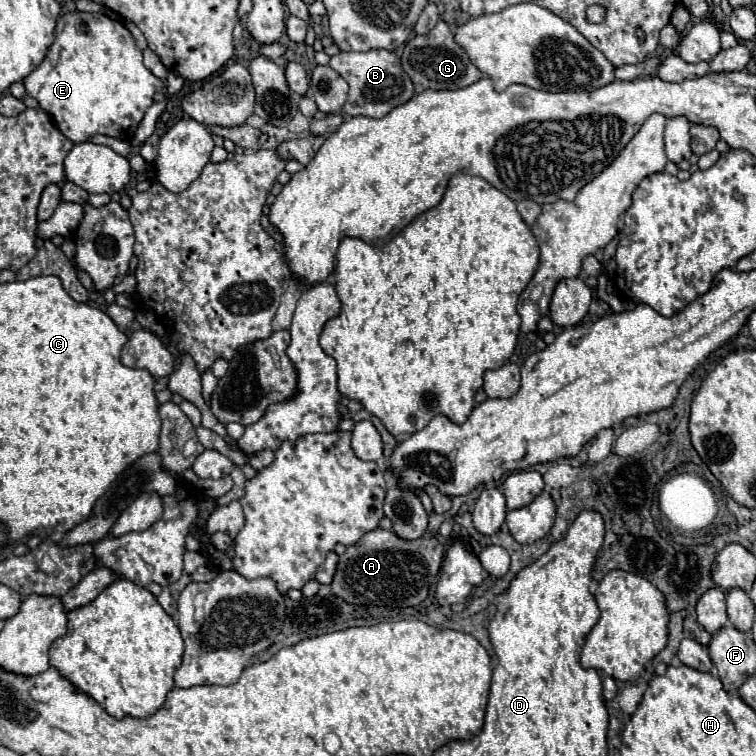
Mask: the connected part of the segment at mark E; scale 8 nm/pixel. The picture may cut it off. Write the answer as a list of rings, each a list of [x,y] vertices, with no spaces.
[[[69,11],[61,17],[61,27],[57,31],[55,43],[49,47],[41,65],[23,79],[23,85],[27,89],[27,95],[39,101],[39,105],[55,119],[61,133],[73,143],[89,141],[97,133],[131,141],[145,111],[153,105],[155,93],[159,91],[159,87],[165,87],[165,83],[157,79],[141,59],[141,49],[121,21],[113,21],[103,13]]]

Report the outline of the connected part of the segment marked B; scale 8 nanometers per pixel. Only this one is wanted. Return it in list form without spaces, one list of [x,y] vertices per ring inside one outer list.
[[[371,49],[367,53],[347,53],[341,51],[339,55],[331,57],[329,67],[335,69],[347,83],[349,83],[349,97],[343,107],[343,113],[355,117],[355,115],[367,115],[367,117],[383,117],[393,107],[403,105],[413,97],[413,83],[403,71],[399,59],[395,53],[385,49]]]

